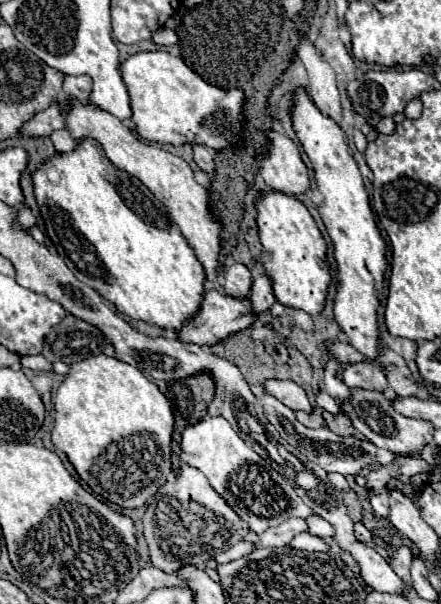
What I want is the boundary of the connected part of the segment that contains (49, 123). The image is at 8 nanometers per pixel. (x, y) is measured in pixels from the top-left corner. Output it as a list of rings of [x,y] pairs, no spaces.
[[[51,104],[47,110],[35,114],[35,118],[31,118],[31,122],[27,122],[27,126],[23,126],[23,134],[25,138],[43,138],[49,136],[55,130],[65,128],[65,118],[59,110],[57,104]]]

